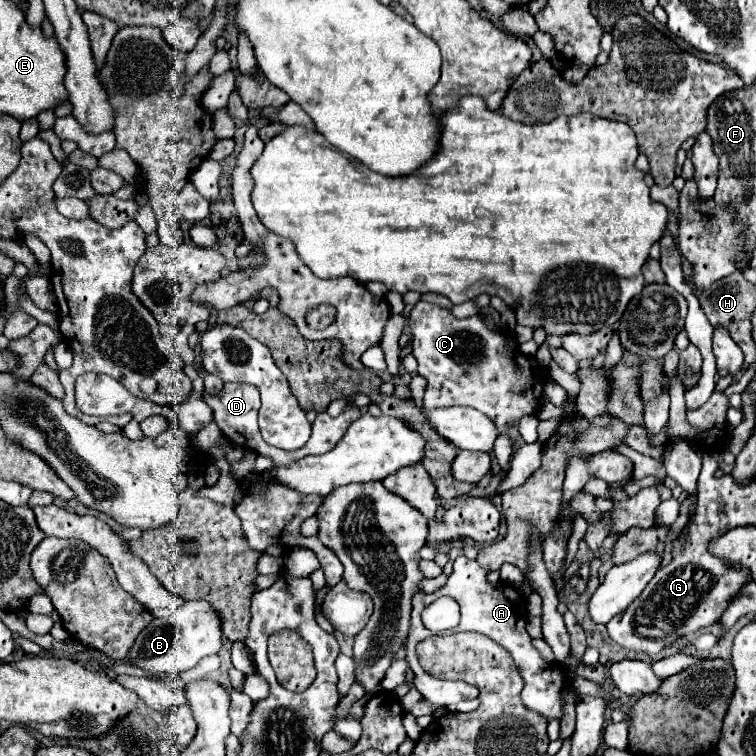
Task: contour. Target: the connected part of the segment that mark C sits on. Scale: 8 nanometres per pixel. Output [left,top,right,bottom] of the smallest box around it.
[410,301,566,443]

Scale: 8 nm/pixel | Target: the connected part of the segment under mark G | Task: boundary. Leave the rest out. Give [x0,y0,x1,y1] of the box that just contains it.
[606,539,750,655]

